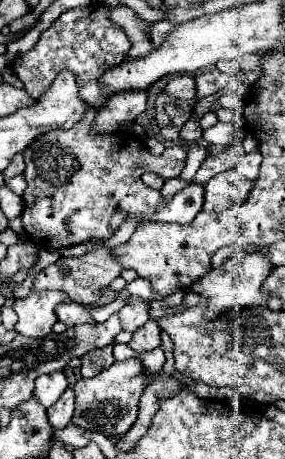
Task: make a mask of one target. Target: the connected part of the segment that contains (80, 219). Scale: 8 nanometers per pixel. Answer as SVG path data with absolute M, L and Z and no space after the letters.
M91 109L75 129L57 129L57 133L39 137L39 141L23 153L27 163L23 173L27 189L23 193L25 209L21 221L29 241L37 249L59 251L63 247L85 243L87 239L109 239L109 219L115 209L123 209L129 215L143 215L143 223L165 221L184 225L192 222L203 207L203 187L185 187L161 207L161 193L149 189L141 181L141 175L147 171L163 177L177 177L185 165L185 147L173 145L167 147L163 155L155 157L147 151L145 143L129 131L105 135L91 133L95 113L97 109Z

